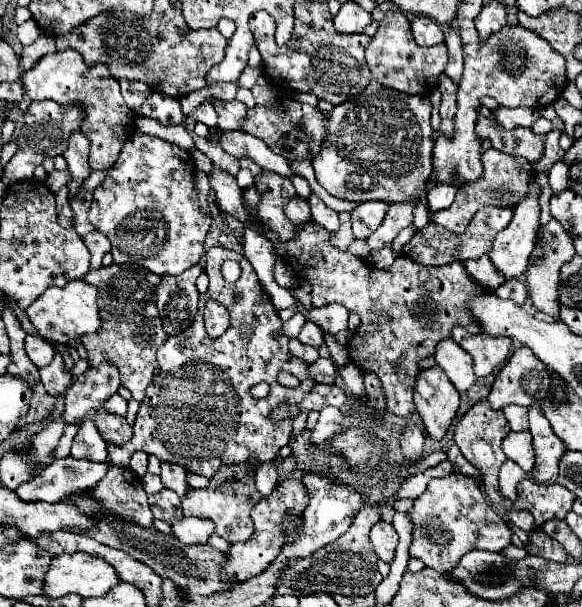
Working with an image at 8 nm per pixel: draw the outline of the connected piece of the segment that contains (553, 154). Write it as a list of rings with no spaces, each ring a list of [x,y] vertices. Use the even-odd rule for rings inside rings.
[[[550,131],[550,133],[546,135],[544,155],[542,155],[542,161],[532,163],[532,169],[534,169],[534,171],[548,171],[556,161],[562,161],[564,151],[562,151],[560,145],[558,145],[558,137],[560,137],[560,135],[562,135],[562,131]]]

